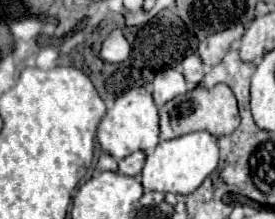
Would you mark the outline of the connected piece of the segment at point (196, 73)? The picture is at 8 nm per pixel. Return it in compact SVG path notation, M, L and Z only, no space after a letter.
M191 54L191 56L187 56L187 58L183 60L181 70L183 70L185 78L187 78L191 84L197 84L197 82L203 80L203 76L205 76L205 66L203 66L201 58L195 56L195 54Z

